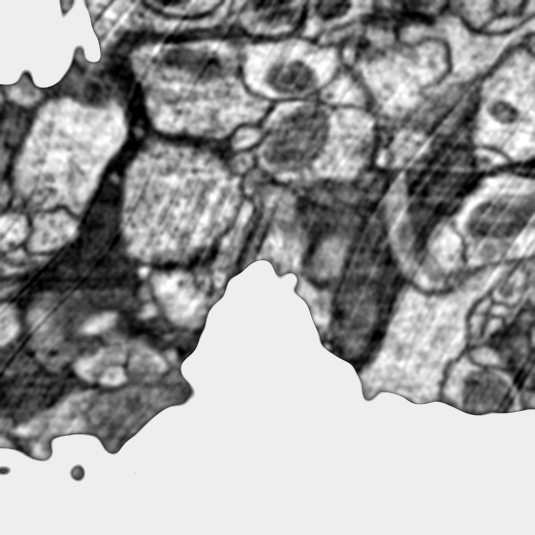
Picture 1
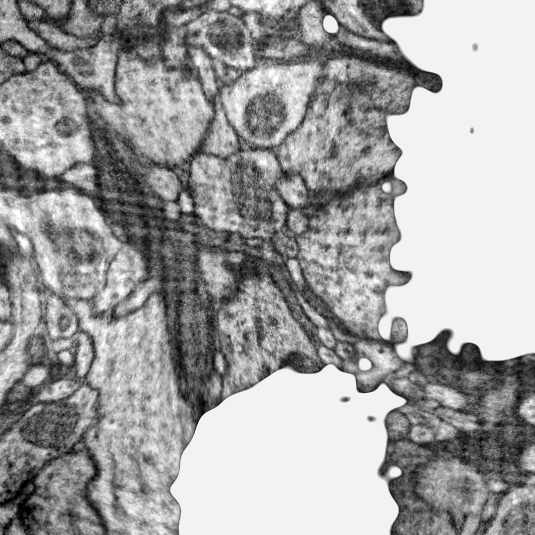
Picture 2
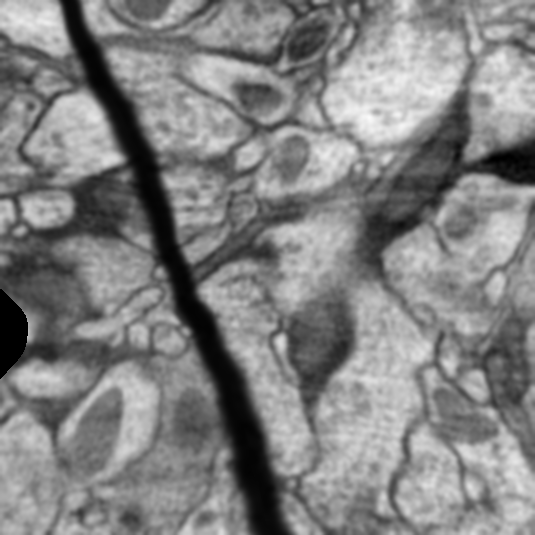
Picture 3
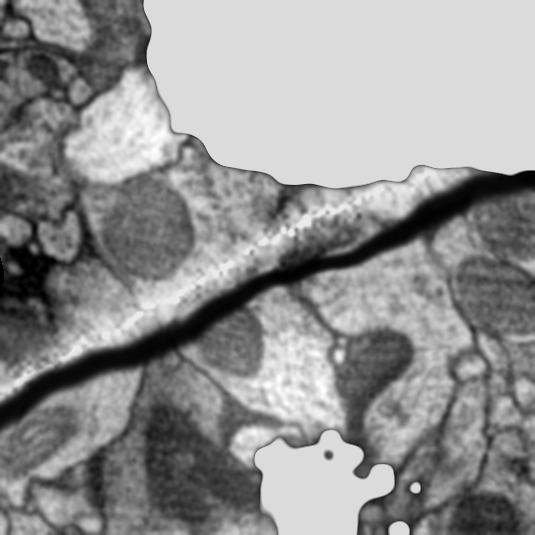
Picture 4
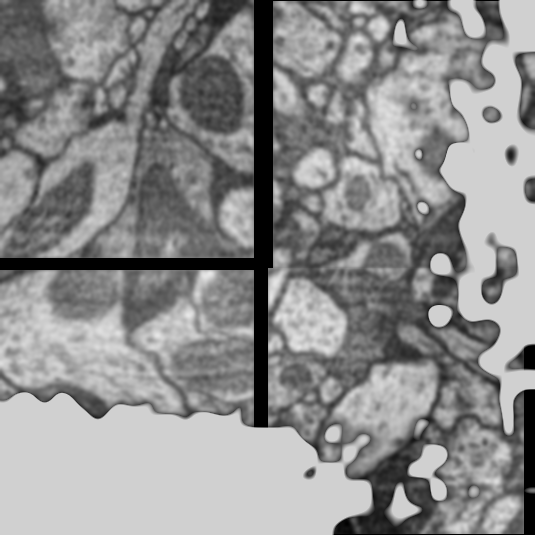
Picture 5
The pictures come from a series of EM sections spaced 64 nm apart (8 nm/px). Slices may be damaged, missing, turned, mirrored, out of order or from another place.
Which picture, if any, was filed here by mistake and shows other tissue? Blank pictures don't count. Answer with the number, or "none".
none

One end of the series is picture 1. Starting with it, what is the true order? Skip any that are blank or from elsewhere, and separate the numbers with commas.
1, 2, 3, 5, 4

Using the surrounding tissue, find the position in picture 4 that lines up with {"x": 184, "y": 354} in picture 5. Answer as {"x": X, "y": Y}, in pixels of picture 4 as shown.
{"x": 467, "y": 273}

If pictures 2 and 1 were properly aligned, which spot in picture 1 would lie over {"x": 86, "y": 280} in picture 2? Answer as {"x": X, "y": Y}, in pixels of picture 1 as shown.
{"x": 486, "y": 251}

